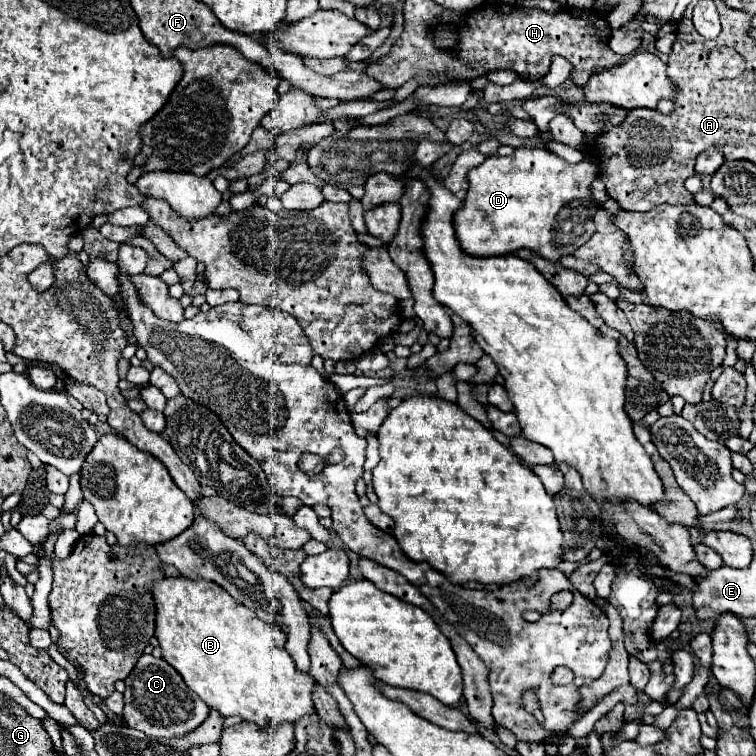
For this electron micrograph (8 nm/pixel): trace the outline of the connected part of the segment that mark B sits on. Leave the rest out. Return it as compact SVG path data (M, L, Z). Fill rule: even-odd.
M165 578L151 586L155 604L157 604L157 630L159 646L163 658L183 676L187 686L199 694L199 698L217 710L221 716L239 716L245 722L257 724L261 730L279 724L293 724L303 716L317 716L313 706L313 688L317 682L299 672L293 658L289 656L285 642L287 636L277 628L269 626L257 618L247 606L241 606L231 598L231 594L207 580L189 580L189 578Z

